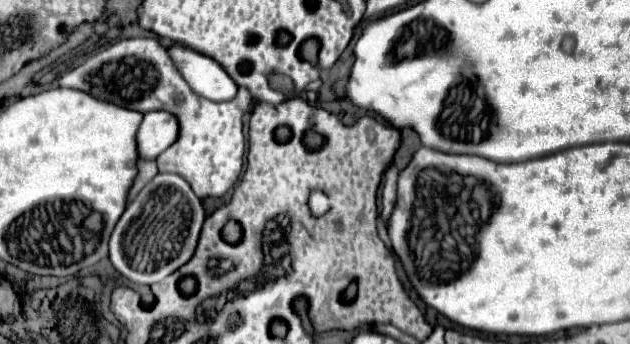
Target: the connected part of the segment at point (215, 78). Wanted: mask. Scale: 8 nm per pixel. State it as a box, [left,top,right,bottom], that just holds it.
[167,46,235,102]

